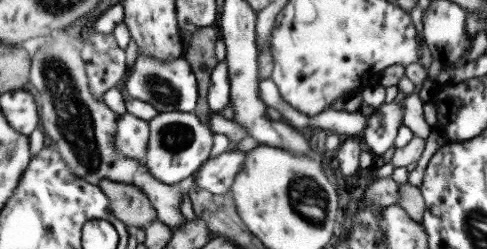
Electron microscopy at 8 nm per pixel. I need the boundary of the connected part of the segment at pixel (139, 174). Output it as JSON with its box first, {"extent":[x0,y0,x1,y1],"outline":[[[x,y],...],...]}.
{"extent":[29,30,189,231],"outline":[[[65,30],[46,36],[36,50],[29,71],[29,85],[38,91],[40,129],[54,145],[56,153],[60,153],[68,169],[72,169],[72,174],[94,185],[102,178],[110,178],[140,186],[154,204],[160,223],[164,223],[170,231],[186,227],[189,222],[185,221],[180,211],[182,185],[162,183],[150,174],[144,164],[116,154],[113,139],[116,139],[116,123],[120,121],[120,116],[107,107],[104,99],[92,95],[80,52],[80,47]]]}

